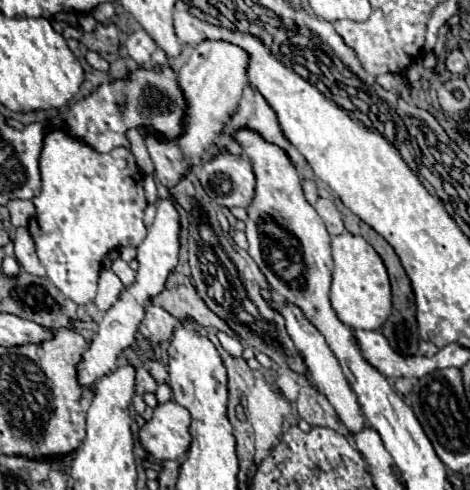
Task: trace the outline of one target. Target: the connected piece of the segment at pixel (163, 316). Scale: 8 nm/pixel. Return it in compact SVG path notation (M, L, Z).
M148 304L140 332L144 330L150 342L160 344L160 342L166 342L172 338L172 330L176 328L176 324L178 324L178 320L174 316L170 316L164 308Z

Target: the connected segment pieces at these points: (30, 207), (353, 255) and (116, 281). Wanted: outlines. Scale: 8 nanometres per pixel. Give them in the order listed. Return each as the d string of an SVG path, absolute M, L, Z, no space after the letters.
M12 200L6 204L8 212L10 212L10 222L18 228L18 226L28 226L30 216L34 214L34 204L30 200Z
M344 232L332 238L332 286L330 302L342 324L360 330L378 330L390 316L390 282L378 252L360 236Z
M104 268L104 270L100 272L98 294L96 294L96 300L94 300L96 308L102 310L102 312L108 310L108 308L114 304L114 300L116 300L116 296L120 294L122 288L124 288L124 284L120 282L120 278L118 278L110 268Z

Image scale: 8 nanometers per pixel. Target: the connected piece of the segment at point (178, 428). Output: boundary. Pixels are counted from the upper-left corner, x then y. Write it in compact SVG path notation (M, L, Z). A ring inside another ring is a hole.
M164 402L154 408L154 416L140 428L140 442L156 460L184 458L192 442L190 414L178 402Z

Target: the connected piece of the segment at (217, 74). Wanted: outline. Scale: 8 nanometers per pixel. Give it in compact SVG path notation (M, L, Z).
M204 40L192 50L190 60L180 68L178 86L184 94L186 110L182 118L184 130L176 142L182 154L192 164L200 164L214 148L216 140L224 134L230 116L234 114L242 98L242 90L248 84L246 66L248 66L248 54L240 46L220 40Z

